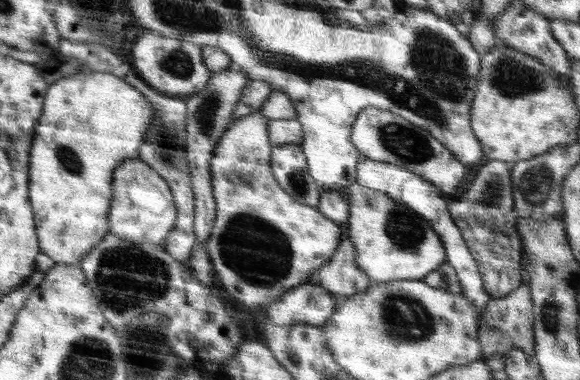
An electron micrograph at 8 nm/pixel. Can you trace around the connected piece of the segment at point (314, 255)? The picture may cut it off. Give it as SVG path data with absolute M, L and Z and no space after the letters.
M261 111L235 120L222 133L214 149L214 157L210 160L216 217L205 248L224 291L252 311L257 307L265 310L270 303L278 301L290 289L309 284L313 271L330 261L330 256L336 251L342 237L340 223L324 217L316 208L294 201L278 185L271 170L273 145L268 139L269 121L270 119L261 115Z

